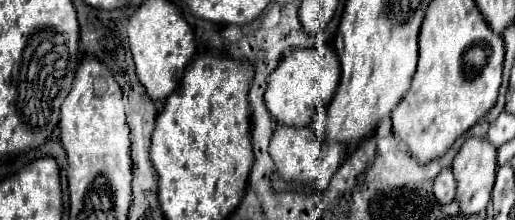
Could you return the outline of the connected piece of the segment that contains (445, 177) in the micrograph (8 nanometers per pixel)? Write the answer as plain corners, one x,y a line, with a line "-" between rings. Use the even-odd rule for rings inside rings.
444,168
434,180
434,196
440,204
450,204
456,198
456,178
450,168

